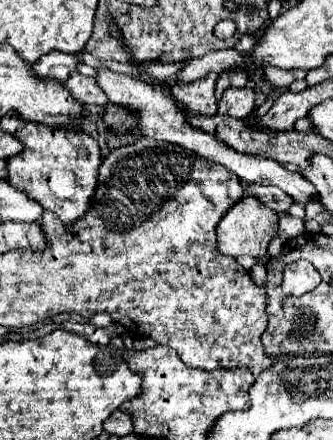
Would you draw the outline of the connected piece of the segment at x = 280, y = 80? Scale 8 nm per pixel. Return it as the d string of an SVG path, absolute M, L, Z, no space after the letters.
M263 65L263 73L265 73L265 79L275 87L289 87L289 83L293 83L297 79L305 79L305 75L307 75L307 71L303 71L303 69L287 71L287 69L275 69L273 65Z

